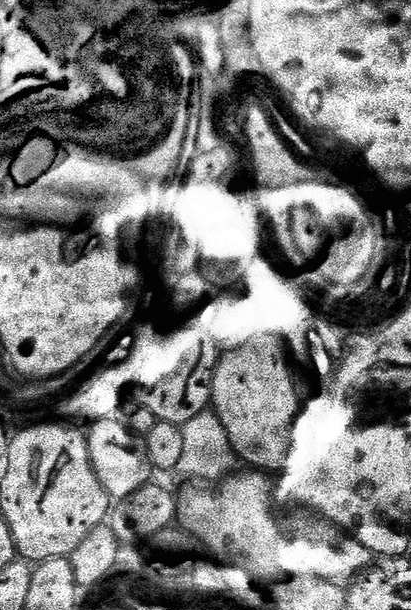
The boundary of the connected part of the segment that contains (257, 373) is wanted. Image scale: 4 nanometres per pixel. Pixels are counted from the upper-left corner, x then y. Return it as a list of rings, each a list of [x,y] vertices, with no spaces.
[[[251,344],[235,350],[227,350],[219,357],[218,366],[214,369],[214,379],[210,389],[212,409],[218,415],[220,424],[228,436],[235,455],[247,462],[247,467],[257,468],[262,472],[281,471],[290,458],[290,433],[294,430],[294,421],[298,418],[298,390],[294,387],[294,378],[290,375],[291,363],[278,344],[258,346]]]

